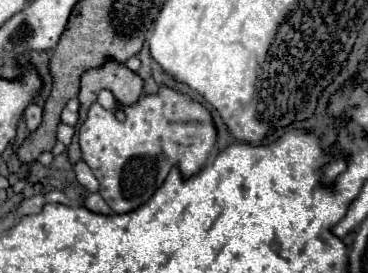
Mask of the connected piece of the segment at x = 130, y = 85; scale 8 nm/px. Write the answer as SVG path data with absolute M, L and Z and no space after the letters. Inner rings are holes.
M106 59L104 65L90 69L82 75L82 89L80 89L80 123L86 119L88 113L88 105L92 105L96 101L100 89L110 89L114 93L114 97L124 103L124 105L132 105L138 101L138 97L142 95L142 87L144 81L138 73L130 71L124 63L118 63L114 59Z

